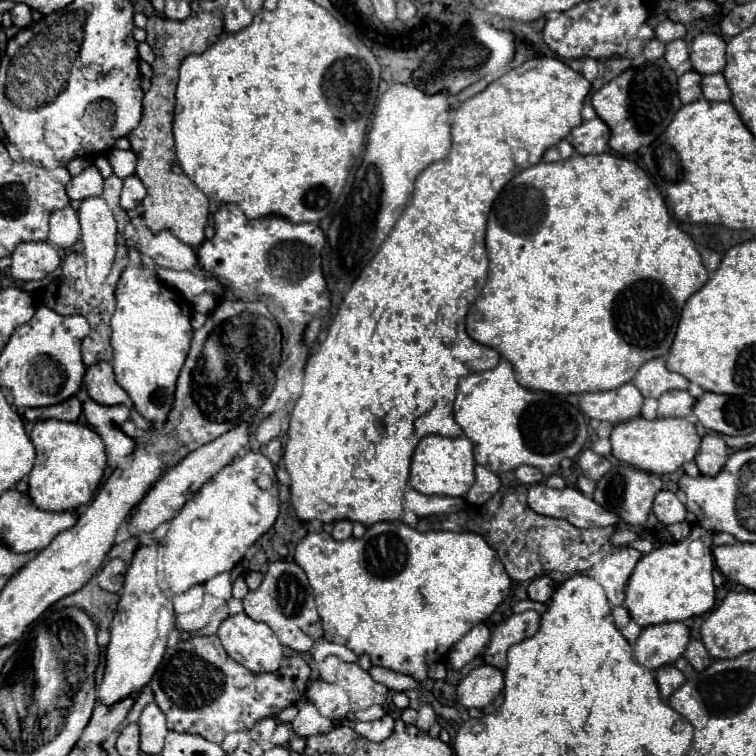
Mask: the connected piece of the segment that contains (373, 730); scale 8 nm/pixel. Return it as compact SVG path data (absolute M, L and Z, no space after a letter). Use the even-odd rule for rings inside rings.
M385 715L381 719L369 721L369 723L367 721L357 721L355 731L359 735L371 739L371 741L385 741L393 731L393 719L391 719L391 715Z

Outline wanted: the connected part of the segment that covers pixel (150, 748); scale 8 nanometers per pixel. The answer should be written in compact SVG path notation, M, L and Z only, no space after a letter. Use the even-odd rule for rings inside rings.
M149 703L143 709L139 727L141 727L141 751L147 755L161 753L163 739L167 735L167 725L165 725L163 711L155 703Z

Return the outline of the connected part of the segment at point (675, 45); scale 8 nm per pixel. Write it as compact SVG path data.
M683 39L669 41L669 43L667 43L667 49L665 49L665 59L667 59L667 63L669 63L671 69L677 69L683 61L689 59L687 43L685 43Z

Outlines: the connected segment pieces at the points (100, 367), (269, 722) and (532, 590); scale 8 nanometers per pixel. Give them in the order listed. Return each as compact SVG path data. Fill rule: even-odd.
M109 361L89 365L85 373L85 385L89 389L91 399L95 399L101 405L117 405L117 403L131 405L129 393L125 393L125 389L117 385L113 365Z
M265 717L259 725L257 725L257 731L261 733L261 739L271 739L271 735L273 735L273 731L275 731L275 727L277 727L277 721L273 719L273 717Z
M547 575L535 577L535 579L529 583L527 593L529 593L529 599L533 599L533 601L541 601L541 603L547 603L547 601L551 599L551 593L553 593L551 579L549 579Z

